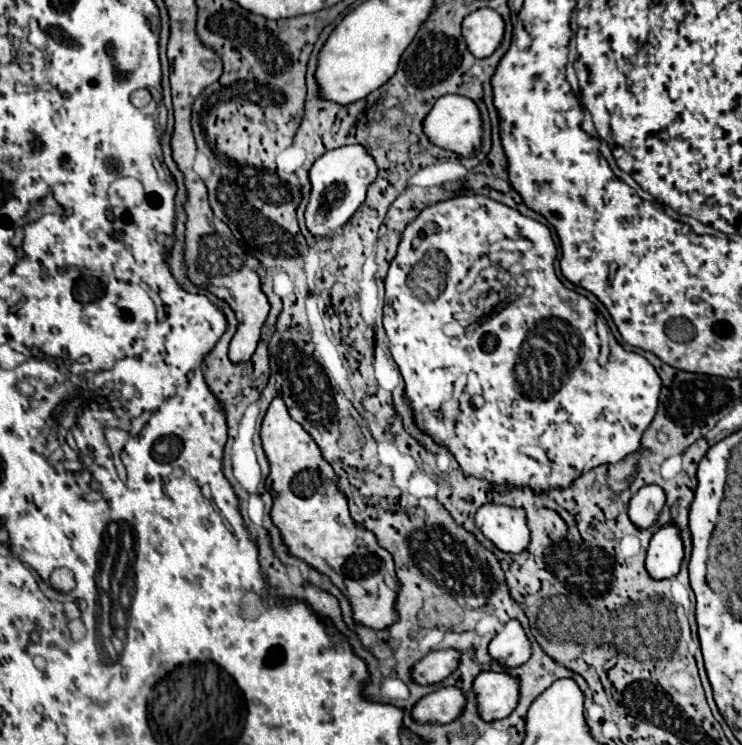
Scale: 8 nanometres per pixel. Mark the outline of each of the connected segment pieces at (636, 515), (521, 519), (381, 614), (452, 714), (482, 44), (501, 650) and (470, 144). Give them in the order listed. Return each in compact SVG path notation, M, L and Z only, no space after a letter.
M646 484L646 486L642 486L642 488L630 498L630 504L628 504L630 520L632 520L638 528L648 528L648 526L652 526L652 524L658 520L664 502L666 502L664 490L662 490L658 484Z
M484 504L476 512L476 524L502 552L522 552L530 542L524 508L506 504Z
M282 398L272 400L264 416L260 436L262 436L264 452L270 462L270 476L266 484L276 494L272 506L272 520L280 528L284 544L288 546L290 554L308 562L322 574L330 576L330 580L350 598L356 622L362 622L364 626L374 630L384 630L386 626L392 626L392 622L400 618L396 614L396 594L400 592L400 580L396 578L394 558L386 548L380 548L374 532L370 532L350 516L348 498L338 488L338 478L334 468L328 464L328 460L324 460L314 438L288 414L288 408L284 406Z
M456 686L434 690L432 694L424 696L412 710L412 718L418 722L438 722L448 724L466 708L466 698L462 690L456 690Z
M480 8L462 22L462 36L476 58L488 58L504 38L504 20L492 8Z
M510 620L490 642L488 650L494 660L504 660L510 668L524 664L532 654L530 640L518 620Z
M446 94L436 100L430 114L424 118L424 132L432 144L450 150L462 158L472 158L482 148L482 116L478 106L464 96Z

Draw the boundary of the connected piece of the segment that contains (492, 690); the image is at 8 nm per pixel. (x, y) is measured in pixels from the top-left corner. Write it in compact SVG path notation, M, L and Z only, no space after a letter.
M480 672L474 680L478 710L486 722L502 720L512 714L520 700L520 678L508 672Z

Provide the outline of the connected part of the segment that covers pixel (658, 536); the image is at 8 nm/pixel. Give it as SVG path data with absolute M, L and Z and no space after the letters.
M678 524L662 526L650 540L646 570L652 578L672 578L680 570L680 562L684 558L684 544L680 536Z

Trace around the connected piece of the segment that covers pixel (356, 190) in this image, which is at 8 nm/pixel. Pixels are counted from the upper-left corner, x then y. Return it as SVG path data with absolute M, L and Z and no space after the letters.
M360 144L352 146L340 146L336 150L326 152L320 156L314 166L310 168L310 180L312 180L312 194L306 208L306 226L314 236L328 236L334 230L342 228L344 222L358 210L358 206L364 202L368 186L376 180L378 166L372 154L364 150Z

